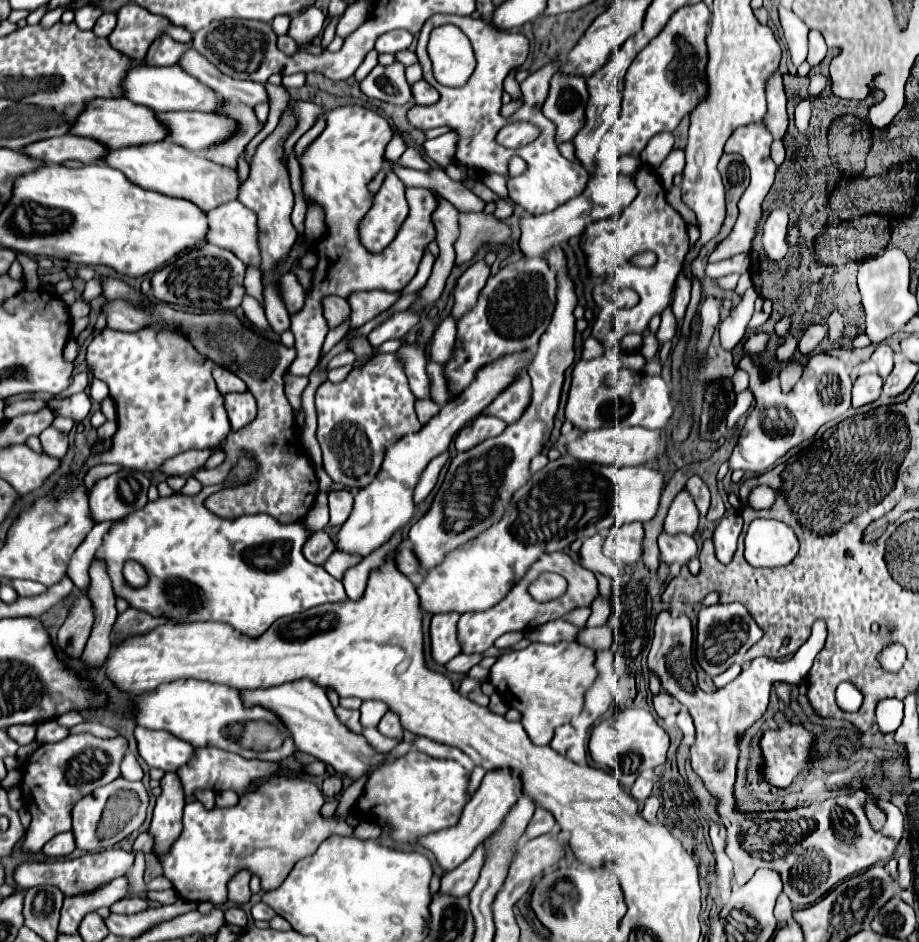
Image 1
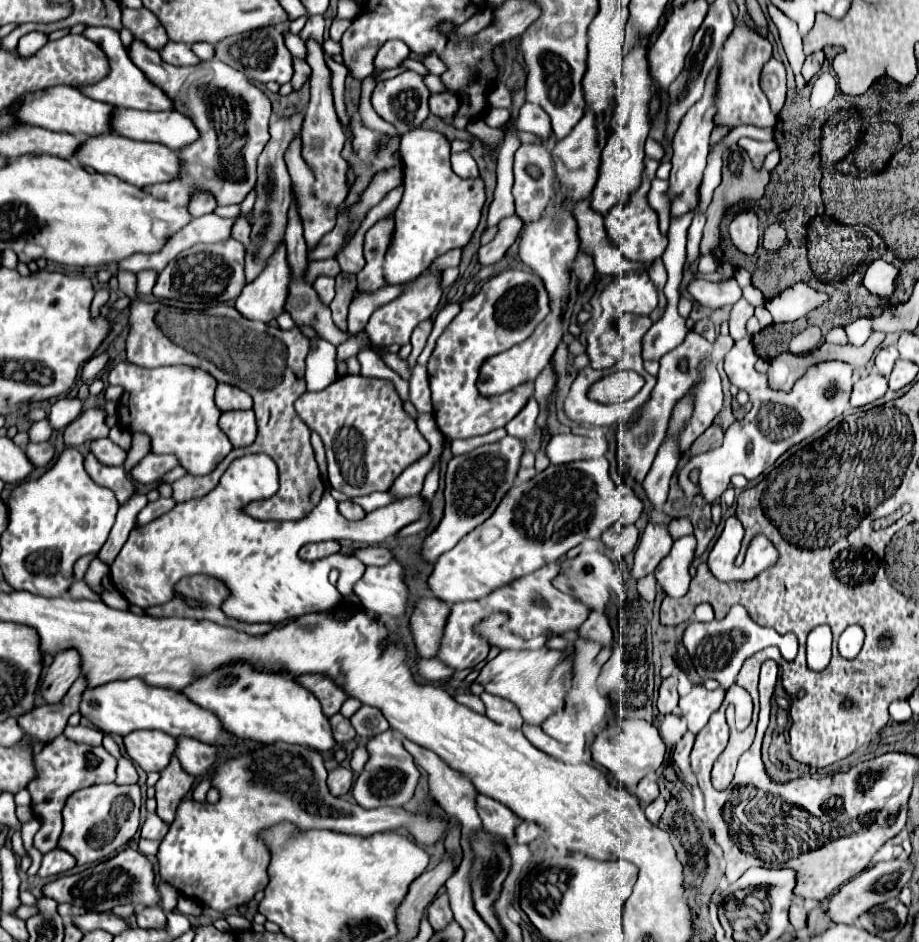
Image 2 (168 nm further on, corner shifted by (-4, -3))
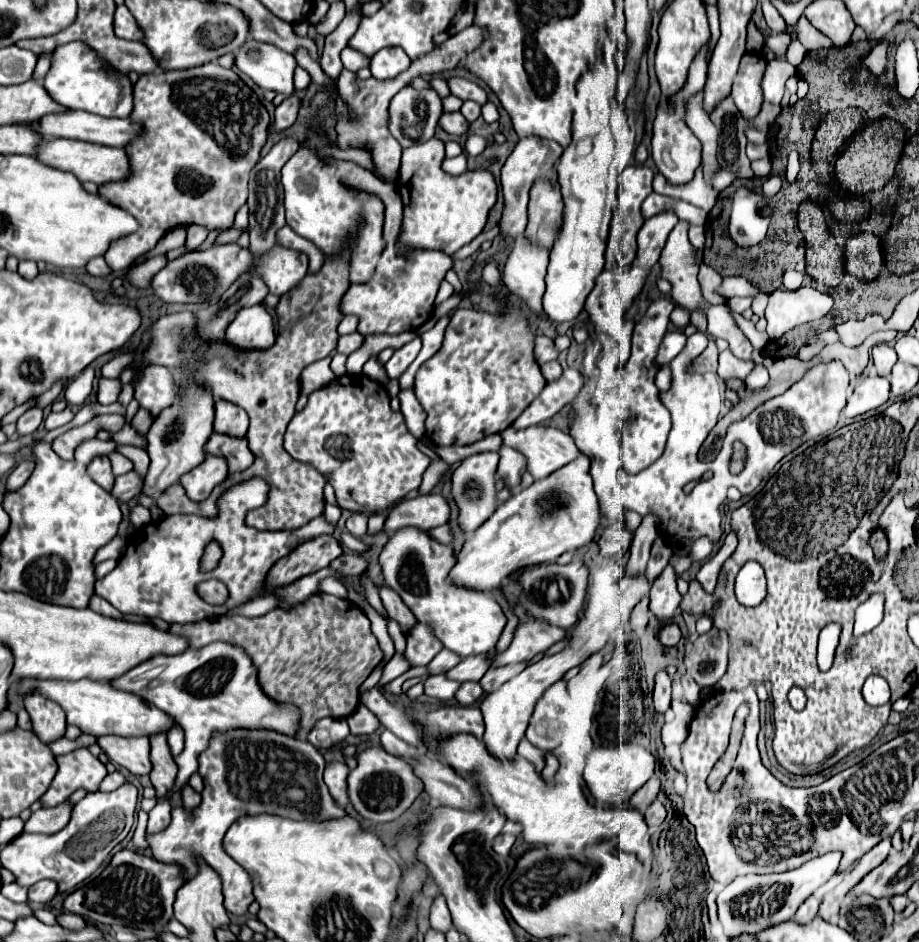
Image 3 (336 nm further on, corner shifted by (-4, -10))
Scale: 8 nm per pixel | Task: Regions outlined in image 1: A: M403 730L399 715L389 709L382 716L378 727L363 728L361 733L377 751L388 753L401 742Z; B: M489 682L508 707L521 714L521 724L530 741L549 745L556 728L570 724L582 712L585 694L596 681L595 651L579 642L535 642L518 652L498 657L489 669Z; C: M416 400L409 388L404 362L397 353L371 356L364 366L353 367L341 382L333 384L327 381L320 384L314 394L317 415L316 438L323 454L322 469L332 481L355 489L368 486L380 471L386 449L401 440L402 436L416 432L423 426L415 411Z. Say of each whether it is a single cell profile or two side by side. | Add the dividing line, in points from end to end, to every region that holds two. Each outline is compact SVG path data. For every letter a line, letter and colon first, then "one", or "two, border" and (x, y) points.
A: two, border (377, 727), (382, 733), (401, 739)
B: one
C: one

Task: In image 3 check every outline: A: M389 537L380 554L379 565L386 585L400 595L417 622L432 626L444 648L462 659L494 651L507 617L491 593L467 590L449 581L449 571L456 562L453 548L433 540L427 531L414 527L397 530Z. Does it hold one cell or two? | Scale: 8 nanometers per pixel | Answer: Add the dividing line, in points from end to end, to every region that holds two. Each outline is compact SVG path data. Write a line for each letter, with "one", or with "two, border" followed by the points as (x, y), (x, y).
A: one

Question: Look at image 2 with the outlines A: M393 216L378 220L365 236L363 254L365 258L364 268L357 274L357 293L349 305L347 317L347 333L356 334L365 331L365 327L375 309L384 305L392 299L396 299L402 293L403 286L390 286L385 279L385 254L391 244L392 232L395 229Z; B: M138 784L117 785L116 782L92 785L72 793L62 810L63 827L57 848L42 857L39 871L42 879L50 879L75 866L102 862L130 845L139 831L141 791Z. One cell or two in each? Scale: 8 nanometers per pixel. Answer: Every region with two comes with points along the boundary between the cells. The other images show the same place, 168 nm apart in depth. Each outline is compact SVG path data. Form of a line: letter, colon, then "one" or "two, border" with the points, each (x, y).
A: two, border (388, 285), (372, 292), (357, 292)
B: two, border (57, 848), (65, 850), (75, 860), (76, 865)

